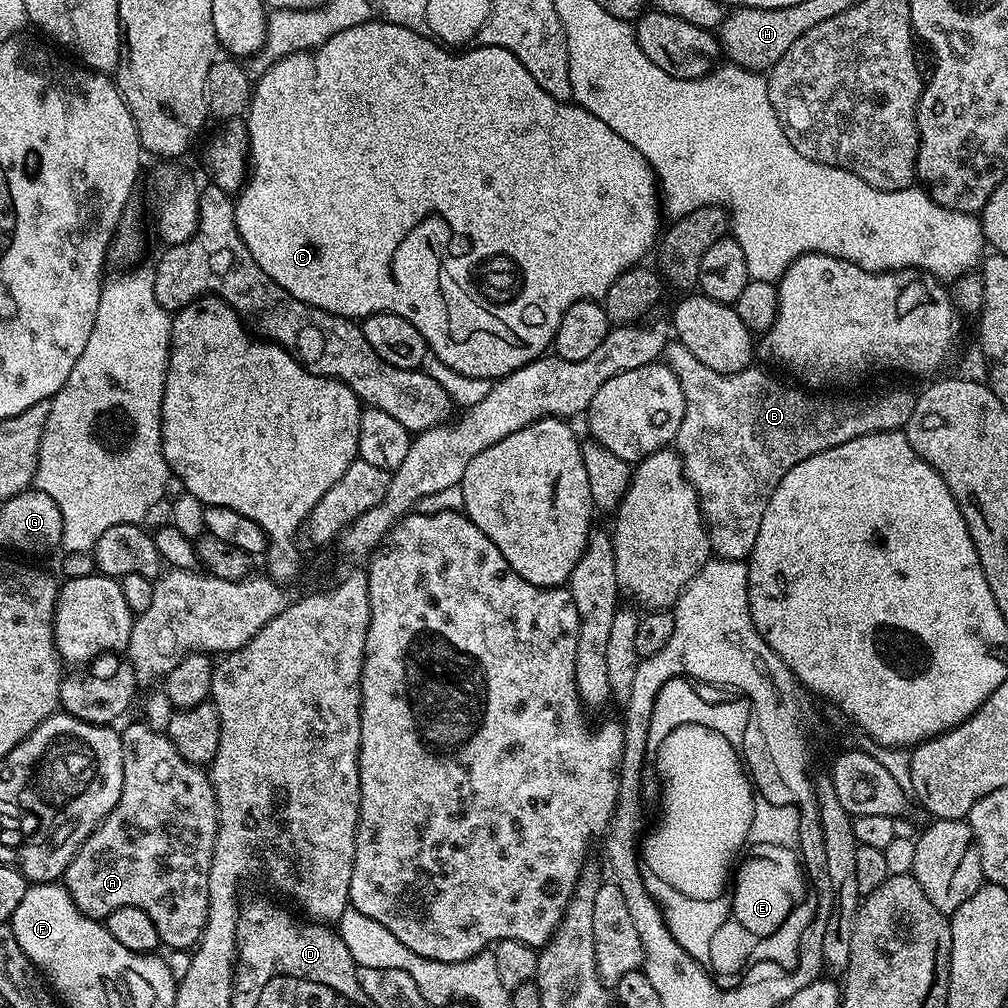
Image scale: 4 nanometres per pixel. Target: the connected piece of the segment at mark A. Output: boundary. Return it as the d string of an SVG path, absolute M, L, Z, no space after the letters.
M146 722L128 724L120 732L122 742L122 794L110 810L110 814L82 842L82 846L74 854L70 866L62 877L62 883L68 889L70 898L76 903L76 908L92 920L103 921L114 910L122 906L138 906L138 910L146 910L150 921L154 922L157 938L168 950L192 950L200 942L200 936L208 921L208 875L212 865L212 851L216 841L216 791L212 789L209 773L201 765L192 764L174 746L174 742L163 731L151 728Z

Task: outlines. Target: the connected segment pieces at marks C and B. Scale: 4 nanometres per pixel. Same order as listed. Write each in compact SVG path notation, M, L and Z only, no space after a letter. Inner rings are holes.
M366 22L366 23L364 23L364 24L359 24L359 25L358 25L358 26L350 26L350 30L342 30L342 31L341 31L341 32L339 32L339 33L338 33L338 34L334 34L334 35L333 35L333 36L331 36L331 38L329 38L329 40L328 40L328 41L327 41L327 42L325 42L325 43L324 43L324 44L319 44L319 45L318 45L318 46L317 46L317 47L316 47L316 49L315 49L315 50L314 50L314 51L313 51L313 52L311 52L311 51L306 51L306 52L291 52L291 54L289 54L289 56L284 56L284 57L283 57L283 58L281 58L281 59L280 59L280 60L277 60L277 61L276 61L276 63L274 63L274 64L269 64L269 65L267 65L267 67L265 67L265 68L264 68L264 69L263 69L263 70L264 70L264 71L265 71L265 72L264 72L264 73L262 73L262 74L261 74L261 76L260 76L260 80L259 80L259 76L258 76L258 79L257 79L257 80L256 80L256 81L255 81L255 84L254 84L254 87L253 87L253 90L252 90L252 94L251 94L251 97L250 97L250 99L249 99L249 102L248 102L248 106L247 106L247 109L246 109L246 125L247 125L247 132L248 132L248 155L249 155L249 157L250 157L250 171L249 171L249 172L248 172L248 173L247 173L247 179L246 179L246 180L245 180L245 182L244 182L244 185L243 185L243 187L242 187L242 188L240 188L240 190L239 190L239 192L238 192L238 195L237 195L237 196L236 196L236 197L235 197L235 200L234 200L234 205L235 205L235 207L236 207L236 225L237 225L237 226L238 226L238 234L242 234L242 242L246 242L246 246L247 246L247 247L248 247L248 249L249 249L249 250L250 250L250 254L254 254L254 262L258 262L258 266L262 266L262 270L266 270L266 274L270 274L270 278L274 278L274 282L278 282L278 286L282 286L282 290L286 290L286 291L287 291L287 292L289 292L289 293L290 293L290 295L291 295L291 296L293 296L293 297L294 297L294 298L298 298L298 299L299 299L299 300L301 300L301 301L302 301L302 302L306 302L306 303L307 303L307 304L309 304L309 305L310 305L310 306L314 306L314 307L315 307L315 308L321 308L321 309L322 309L322 310L326 310L326 311L327 311L327 312L333 312L333 313L334 313L334 314L338 314L338 315L339 315L339 316L347 316L347 317L349 317L349 318L363 318L363 317L365 317L365 316L372 316L372 315L373 315L373 314L374 314L374 313L375 313L375 312L384 312L384 304L392 304L392 284L396 284L396 280L404 280L404 284L412 284L412 288L408 288L408 292L416 292L416 296L424 296L424 292L420 292L420 288L424 288L424 280L416 280L416 276L424 276L424 268L420 268L420 264L424 264L424 260L416 260L416 256L424 256L424 232L428 232L428 240L432 240L432 236L436 236L436 240L440 240L440 248L444 248L444 256L448 256L448 262L446 262L446 263L445 263L445 264L444 264L444 272L448 272L448 276L444 276L444 284L452 284L452 288L444 288L444 316L448 316L448 320L502 320L502 310L501 310L501 309L500 309L500 302L498 302L498 298L496 298L496 294L518 294L518 296L516 296L516 297L514 297L514 299L513 299L513 300L512 300L512 301L511 301L511 303L512 303L512 304L513 304L513 305L516 305L516 306L518 306L518 307L520 307L520 312L516 312L516 313L514 313L514 314L513 314L513 316L506 316L506 315L505 315L505 316L504 316L504 317L503 317L503 320L502 320L502 322L503 322L503 323L504 323L504 325L506 325L506 327L507 327L507 328L512 328L512 332L516 332L516 336L520 336L520 356L508 356L508 369L510 369L510 371L512 371L512 372L513 372L513 371L514 371L514 370L518 370L518 369L519 369L519 368L520 368L520 367L522 367L522 366L523 366L523 365L524 365L524 364L528 364L528 363L530 363L530 362L531 362L531 360L535 360L535 359L537 359L537 358L540 358L540 357L543 357L543 356L544 356L544 355L545 355L545 353L547 353L547 352L548 352L548 351L549 351L549 348L550 348L550 345L551 345L551 344L552 344L552 343L553 343L553 341L555 341L555 338L556 338L556 331L557 331L557 330L558 330L558 326L559 326L559 325L560 325L560 323L561 323L561 322L562 322L562 314L566 314L566 310L570 310L570 306L574 306L574 302L578 302L578 301L579 301L579 300L594 300L594 301L599 301L599 300L600 300L600 299L601 299L601 298L602 298L602 297L603 297L603 296L605 296L605 295L606 295L606 294L607 294L607 293L608 293L608 291L609 291L609 290L610 290L610 286L614 286L614 278L618 278L618 277L619 277L619 276L621 276L621 274L623 274L623 272L625 272L625 271L626 271L626 270L630 270L630 269L631 269L631 268L634 268L634 267L637 267L637 265L639 265L639 264L640 264L640 263L641 263L641 261L643 261L643 260L640 260L640 259L642 259L642 258L643 258L643 256L644 256L644 255L646 255L646 254L647 254L647 252L648 252L648 251L650 251L650 250L651 250L651 248L652 248L652 251L653 251L653 248L654 248L654 245L655 245L655 244L656 244L656 243L657 243L657 240L658 240L658 232L657 232L657 236L656 236L656 227L658 227L658 226L659 226L659 224L660 224L660 216L661 216L661 217L662 217L662 200L661 200L661 197L660 197L660 196L659 196L659 195L658 195L658 181L657 181L657 179L656 179L656 173L655 173L655 172L653 172L653 170L652 170L652 166L651 166L651 164L649 164L649 162L648 162L648 160L647 160L647 159L646 159L646 158L645 158L645 156L644 156L644 155L643 155L643 154L642 154L642 153L641 153L641 152L639 152L639 151L638 151L638 150L634 150L634 146L630 146L630 142L626 142L626 141L625 141L625 140L623 140L623 139L622 139L622 138L618 138L618 134L614 134L614 130L610 130L610 126L606 126L606 122L602 122L602 118L594 118L594 114L590 114L590 113L589 113L589 112L588 112L588 111L586 111L586 110L585 110L585 108L582 108L582 107L580 107L580 105L579 105L579 104L577 104L577 103L575 103L575 102L569 102L569 101L567 101L567 100L559 100L559 99L558 99L558 98L554 98L554 97L553 97L553 96L551 96L551 95L550 95L550 94L546 94L546 90L542 90L542 86L538 86L538 82L534 82L534 78L533 78L533 77L532 77L532 75L531 75L531 74L530 74L530 70L526 70L526 66L522 66L522 62L518 62L518 58L514 58L514 54L510 54L510 50L506 50L506 49L505 49L505 48L503 48L503 47L502 47L502 46L486 46L486 45L485 45L485 44L482 44L482 45L479 45L479 46L472 46L472 47L469 47L469 48L468 48L468 49L467 49L467 50L449 50L449 49L448 49L448 48L447 48L447 47L444 47L444 46L441 46L441 45L439 45L439 44L437 44L437 43L436 43L436 41L435 41L435 40L428 40L428 39L427 39L427 38L426 38L426 37L424 37L424 36L423 36L423 35L422 35L422 34L418 34L418 33L417 33L417 32L415 32L415 31L414 31L414 30L406 30L406 29L405 29L405 28L403 28L403 27L402 27L402 26L385 26L385 25L384 25L384 24L379 24L379 23L378 23L378 22ZM404 252L408 252L408 256L412 256L412 260L404 260ZM400 260L404 260L404 264L408 264L408 268L400 268ZM486 270L488 270L488 272L490 272L490 270L498 270L498 280L492 280L492 278L490 278L490 280L472 280L472 290L476 290L476 288L478 288L478 296L476 296L476 298L474 298L474 296L472 296L472 294L470 294L470 292L468 292L468 286L466 286L466 282L464 282L464 280L466 280L466 278L468 278L468 274L472 274L472 276L482 276L482 274L484 274L484 272L486 272ZM490 292L494 292L494 300L495 300L495 303L494 303L494 308L492 308L492 306L490 306L490 304L488 304L488 302L486 302L486 298L484 298L484 296L490 296Z
M670 342L664 347L662 360L678 378L686 398L686 410L682 426L678 426L674 448L680 453L686 478L694 486L696 497L700 500L700 512L708 525L708 541L712 551L722 560L747 561L751 556L758 538L758 526L762 526L762 514L778 482L782 482L782 478L790 474L798 462L814 454L822 454L822 450L842 446L842 442L850 442L859 436L903 429L916 405L916 396L900 388L884 392L881 396L872 396L869 400L851 400L848 396L835 400L832 396L813 394L800 386L791 388L767 376L757 366L723 376L710 370L710 366L702 366L702 362L698 362L698 358L694 358L694 354L690 354L690 350L679 342Z

